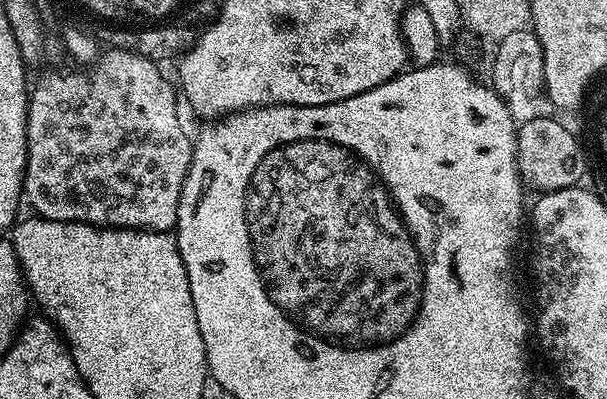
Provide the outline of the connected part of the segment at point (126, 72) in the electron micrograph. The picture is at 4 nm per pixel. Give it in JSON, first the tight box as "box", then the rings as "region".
{"box":[23,47,193,233],"region":[[[114,47],[107,50],[92,64],[90,67],[84,68],[81,73],[47,73],[39,82],[34,82],[33,88],[30,90],[27,99],[27,166],[23,172],[23,197],[32,205],[34,212],[45,219],[53,219],[54,221],[76,221],[77,223],[85,223],[86,225],[97,225],[105,229],[152,229],[154,233],[171,233],[177,223],[177,211],[179,210],[179,200],[181,199],[181,187],[185,183],[185,175],[191,166],[191,151],[193,148],[192,138],[187,138],[185,130],[179,126],[179,105],[175,102],[175,93],[177,97],[177,89],[174,84],[167,82],[167,77],[162,73],[160,66],[156,62],[151,61],[148,57],[142,57],[136,53],[130,53],[124,49]]]}

